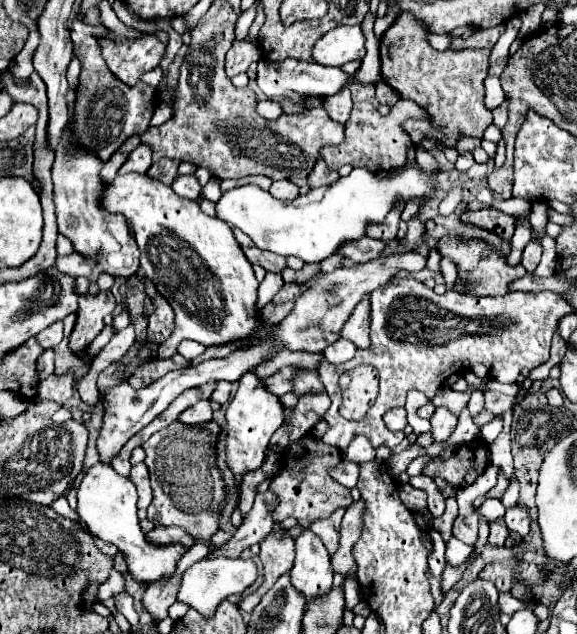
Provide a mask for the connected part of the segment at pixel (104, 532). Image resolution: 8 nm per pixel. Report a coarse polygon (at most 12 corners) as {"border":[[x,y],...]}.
{"border":[[97,462],[77,488],[87,530],[141,582],[173,574],[183,546],[153,546],[133,482]]}

